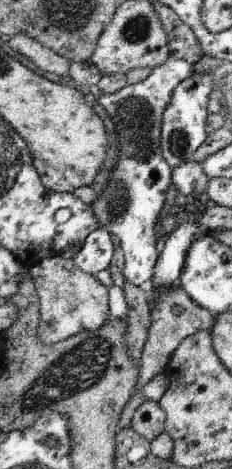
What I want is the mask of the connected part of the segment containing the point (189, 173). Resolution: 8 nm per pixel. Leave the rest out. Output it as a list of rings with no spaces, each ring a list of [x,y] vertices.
[[[192,160],[173,168],[171,180],[178,192],[196,198],[206,193],[210,178],[204,174],[201,164]]]

